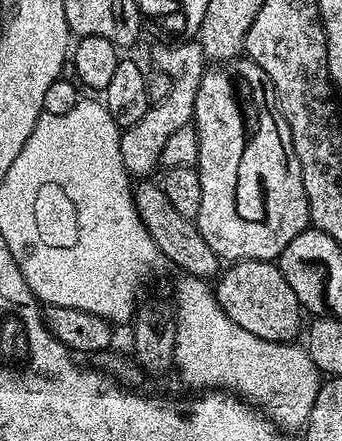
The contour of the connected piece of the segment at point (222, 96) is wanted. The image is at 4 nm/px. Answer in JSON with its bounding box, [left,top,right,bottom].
[193,58,311,262]

